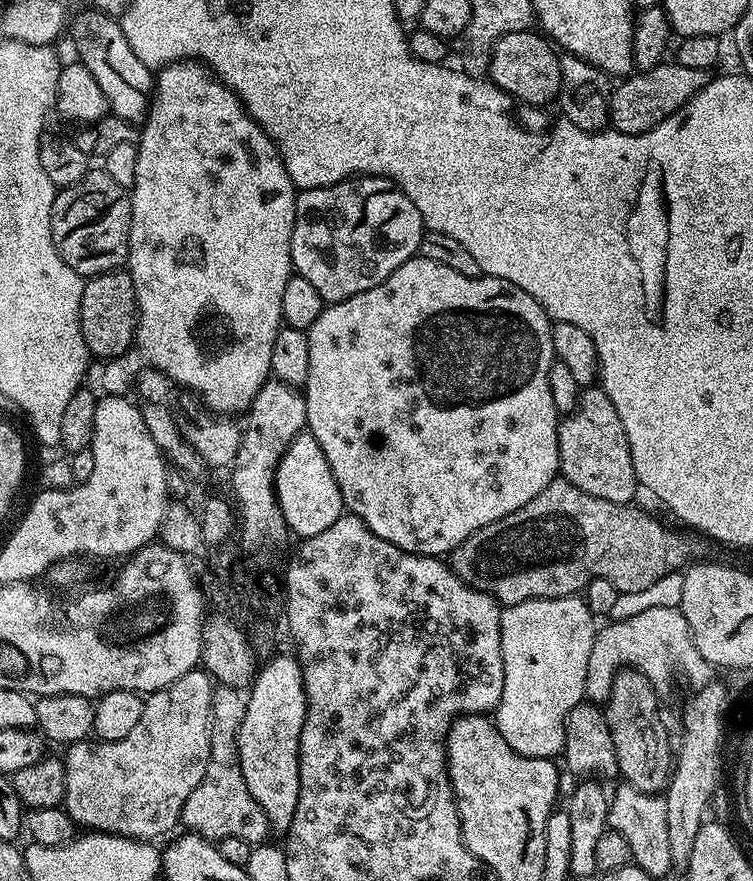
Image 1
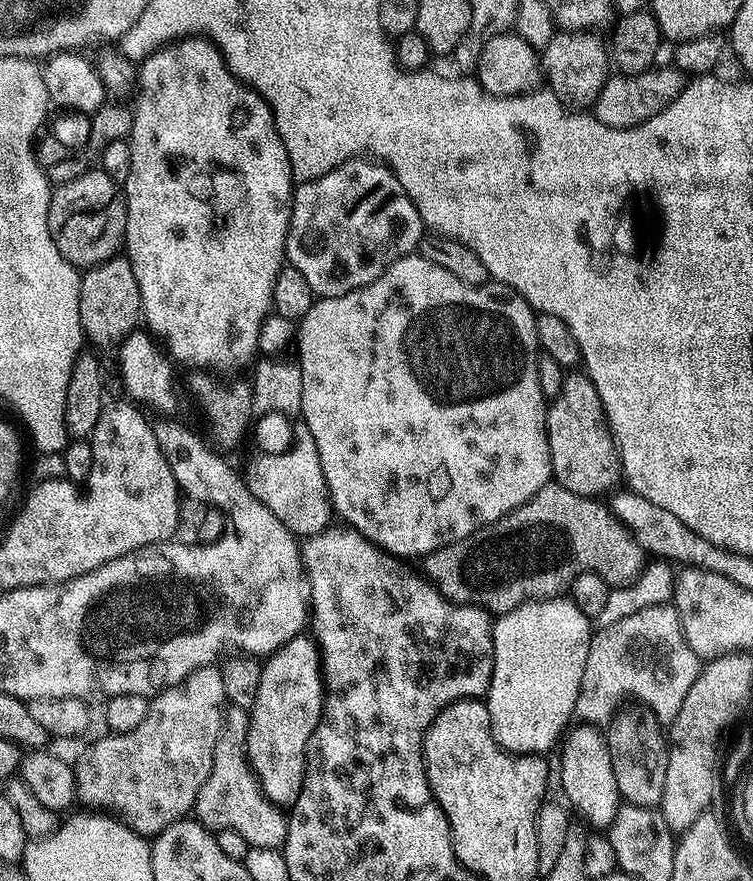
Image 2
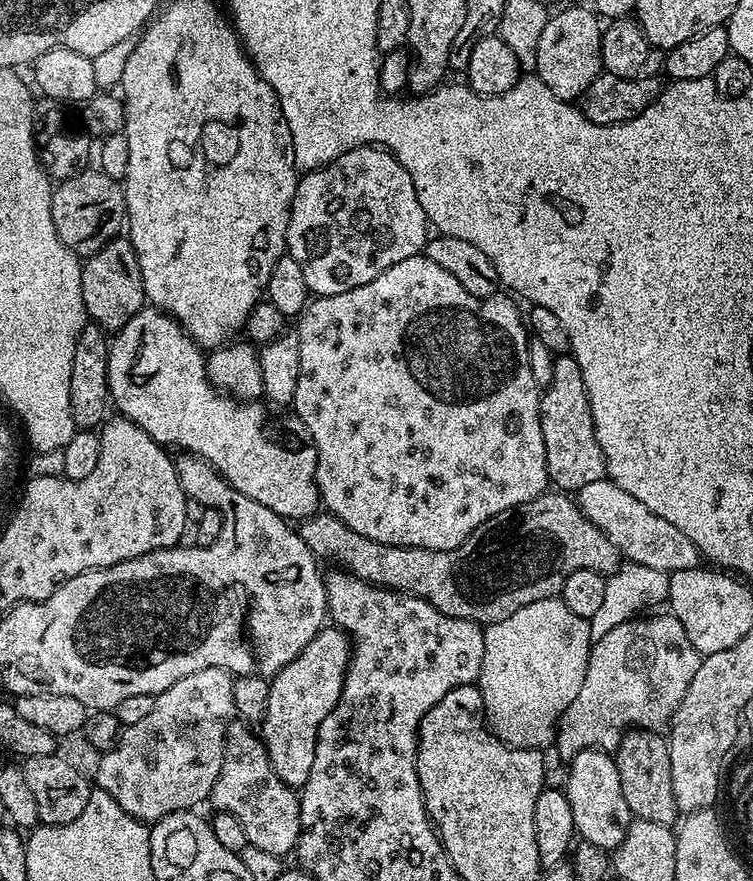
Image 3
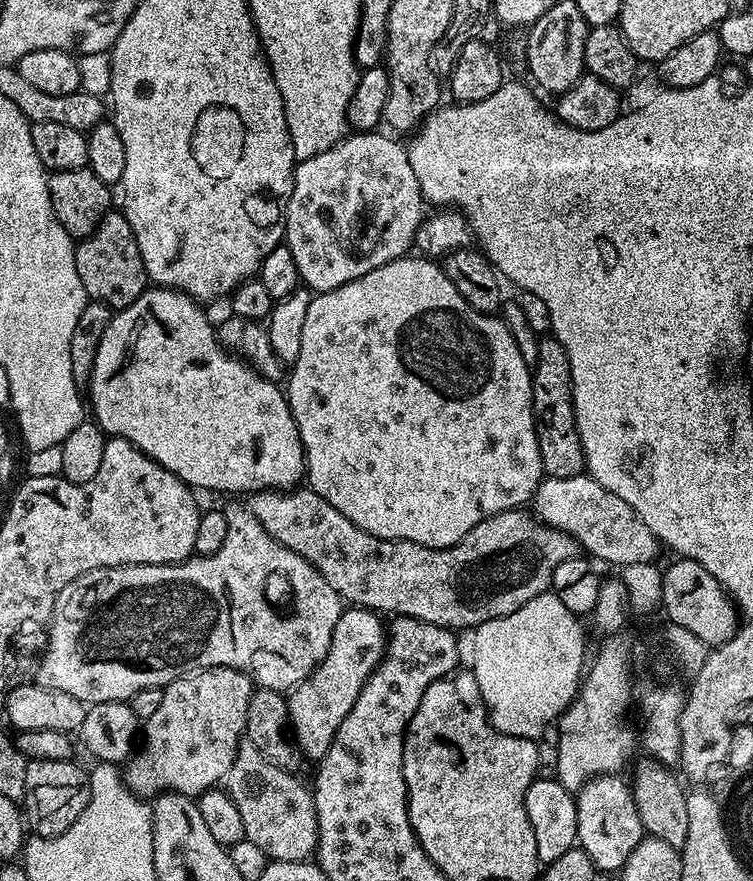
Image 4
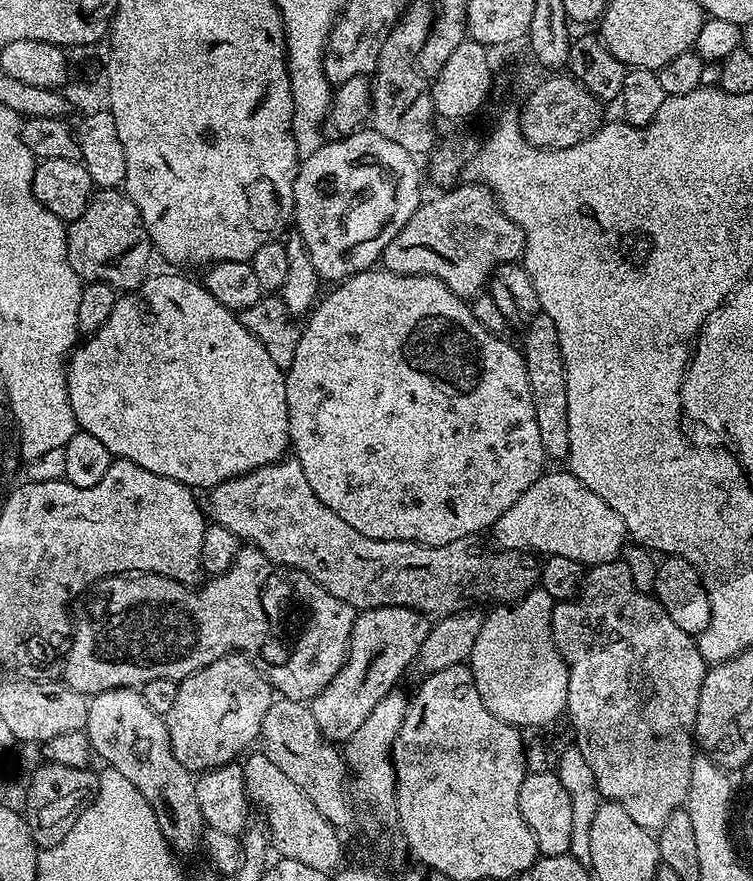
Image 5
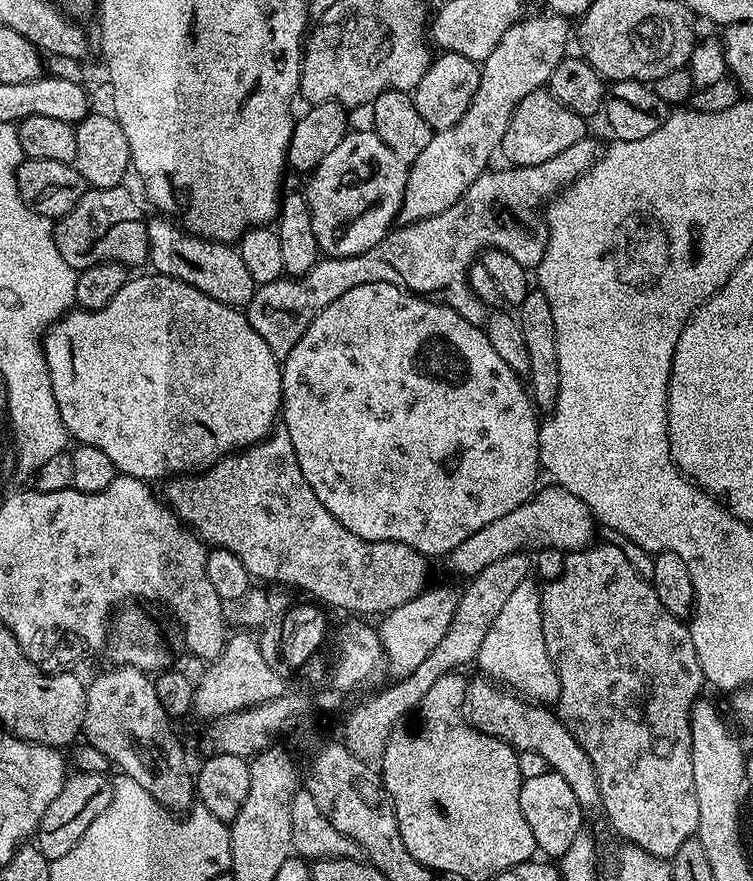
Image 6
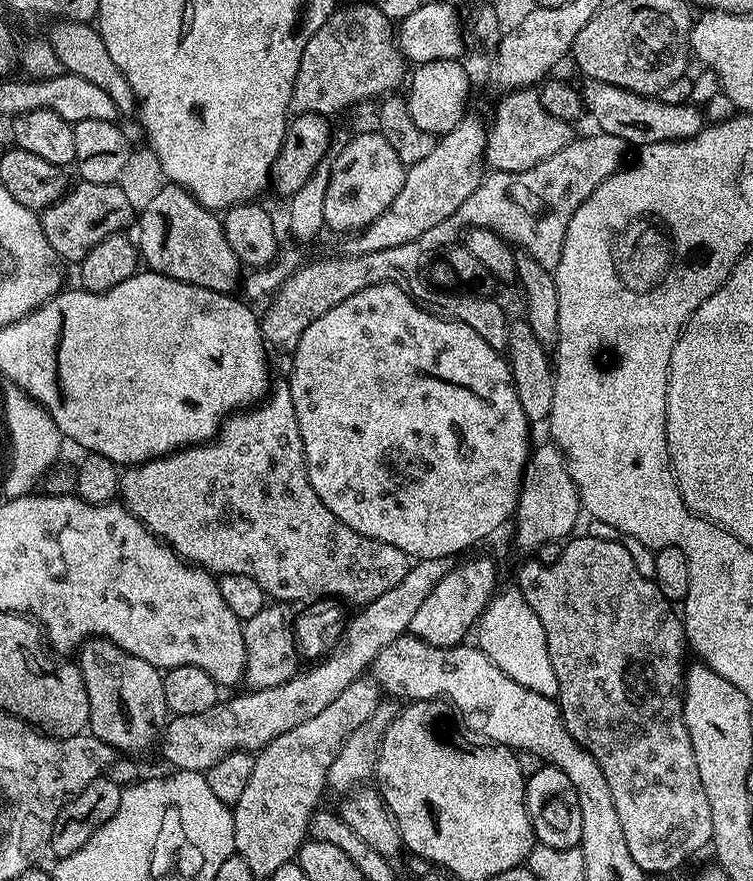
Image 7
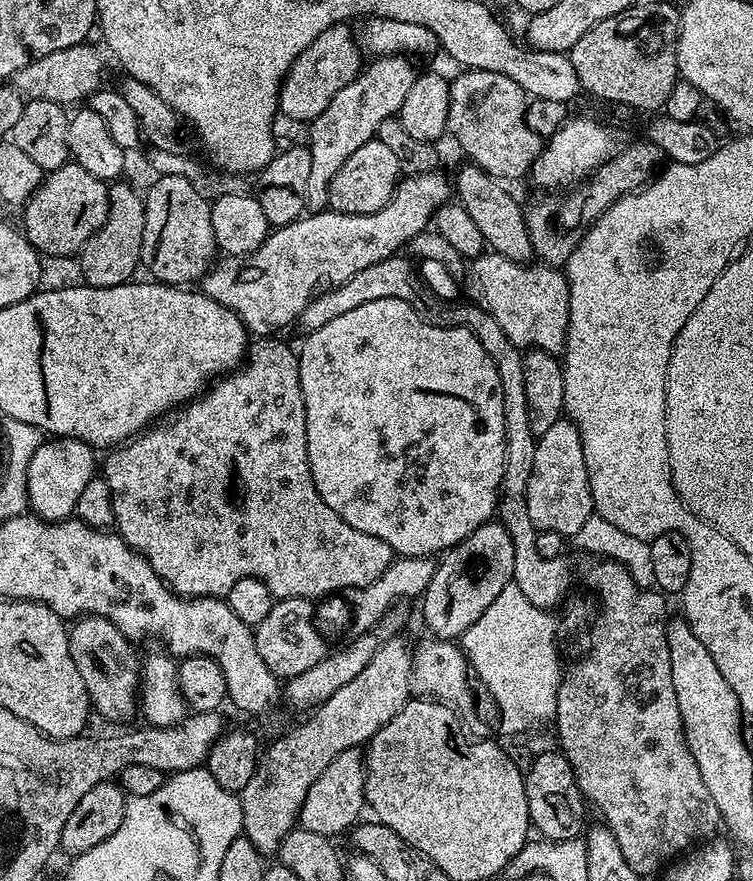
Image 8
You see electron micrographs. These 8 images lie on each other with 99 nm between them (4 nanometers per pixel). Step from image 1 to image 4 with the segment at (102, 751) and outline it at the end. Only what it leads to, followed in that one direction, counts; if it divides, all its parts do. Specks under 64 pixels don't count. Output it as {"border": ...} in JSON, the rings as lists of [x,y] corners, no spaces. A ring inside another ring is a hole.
{"border":[[[206,668],[172,680],[164,688],[158,711],[143,721],[142,743],[135,755],[127,761],[128,769],[123,769],[124,783],[129,790],[141,798],[155,798],[161,792],[177,792],[199,798],[206,790],[227,781],[228,771],[245,735],[246,710],[253,691],[254,685],[246,673],[233,668]]]}

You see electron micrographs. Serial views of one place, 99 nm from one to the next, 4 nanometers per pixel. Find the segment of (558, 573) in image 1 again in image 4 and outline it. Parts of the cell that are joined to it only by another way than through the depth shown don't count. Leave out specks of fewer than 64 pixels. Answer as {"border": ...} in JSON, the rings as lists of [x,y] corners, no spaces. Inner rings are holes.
{"border":[[[300,486],[295,490],[269,490],[251,493],[247,497],[246,507],[252,511],[254,518],[258,518],[258,522],[262,522],[262,526],[266,530],[266,534],[270,534],[270,538],[282,542],[282,546],[294,550],[294,554],[306,558],[306,562],[310,562],[310,566],[314,566],[318,570],[318,574],[322,574],[322,578],[326,578],[326,582],[330,582],[330,586],[334,586],[334,590],[339,594],[341,601],[358,608],[369,609],[377,614],[392,612],[391,615],[393,617],[409,616],[415,620],[421,620],[424,624],[433,624],[439,628],[451,628],[453,630],[468,628],[467,630],[474,630],[482,622],[490,622],[494,618],[502,618],[506,614],[526,606],[526,602],[530,602],[530,598],[538,598],[538,594],[551,589],[554,570],[562,562],[578,556],[578,545],[574,538],[570,538],[566,533],[554,530],[550,526],[541,524],[531,511],[519,508],[511,508],[508,512],[499,512],[482,522],[478,522],[478,526],[474,526],[474,530],[470,530],[470,534],[466,534],[466,538],[462,538],[454,546],[449,548],[427,548],[414,542],[383,540],[377,536],[366,534],[366,530],[354,526],[354,522],[350,522],[350,518],[338,514],[338,510],[334,510],[334,506],[330,506],[330,502],[326,502],[326,498],[322,498],[317,492],[313,492],[307,486]]]}

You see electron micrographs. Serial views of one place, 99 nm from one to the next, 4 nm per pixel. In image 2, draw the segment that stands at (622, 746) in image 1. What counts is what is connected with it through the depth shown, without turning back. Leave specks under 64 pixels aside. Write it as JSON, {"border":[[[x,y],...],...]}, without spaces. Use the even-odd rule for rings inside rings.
{"border":[[[643,706],[628,707],[617,712],[606,728],[610,766],[614,766],[614,782],[618,782],[623,803],[659,809],[663,786],[666,785],[669,741],[665,729],[651,710]]]}

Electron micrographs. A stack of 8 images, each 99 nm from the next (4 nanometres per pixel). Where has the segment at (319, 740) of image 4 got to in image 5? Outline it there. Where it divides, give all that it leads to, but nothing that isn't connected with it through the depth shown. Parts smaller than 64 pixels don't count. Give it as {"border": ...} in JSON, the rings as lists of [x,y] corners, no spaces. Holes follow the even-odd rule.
{"border":[[[365,608],[357,611],[356,621],[348,639],[348,656],[345,658],[343,666],[338,670],[338,674],[334,674],[334,678],[330,678],[328,685],[310,702],[314,722],[318,724],[318,730],[322,732],[325,740],[333,742],[349,740],[354,734],[354,730],[358,730],[358,726],[362,726],[362,722],[366,722],[366,718],[370,716],[370,710],[374,710],[374,706],[378,706],[378,702],[388,692],[393,691],[400,675],[408,667],[413,667],[429,627],[429,617],[409,608]]]}

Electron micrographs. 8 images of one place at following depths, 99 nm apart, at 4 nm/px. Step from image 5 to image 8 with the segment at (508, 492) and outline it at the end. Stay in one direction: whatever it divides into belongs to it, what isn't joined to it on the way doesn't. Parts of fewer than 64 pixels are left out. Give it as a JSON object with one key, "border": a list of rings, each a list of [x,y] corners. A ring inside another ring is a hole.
{"border":[[[378,298],[374,302],[365,302],[362,306],[357,306],[355,310],[349,310],[348,313],[333,318],[331,322],[326,322],[326,326],[318,326],[318,330],[308,332],[305,337],[304,345],[299,345],[298,355],[300,358],[302,402],[306,402],[306,454],[310,462],[310,474],[314,478],[314,486],[318,490],[318,494],[322,494],[322,502],[326,502],[326,506],[330,506],[330,510],[334,510],[334,514],[338,514],[338,518],[350,522],[350,526],[354,526],[354,530],[362,530],[362,534],[374,534],[374,538],[382,538],[382,542],[386,542],[386,546],[390,546],[397,557],[427,556],[432,558],[437,554],[447,552],[454,545],[462,543],[466,537],[474,534],[474,530],[478,530],[478,526],[489,523],[497,515],[502,474],[506,466],[506,442],[504,441],[506,414],[504,413],[504,399],[502,398],[502,382],[498,378],[498,370],[494,366],[490,354],[482,346],[482,342],[478,342],[478,338],[474,334],[470,334],[468,328],[434,326],[423,320],[414,310],[414,306],[402,302],[402,298]]]}

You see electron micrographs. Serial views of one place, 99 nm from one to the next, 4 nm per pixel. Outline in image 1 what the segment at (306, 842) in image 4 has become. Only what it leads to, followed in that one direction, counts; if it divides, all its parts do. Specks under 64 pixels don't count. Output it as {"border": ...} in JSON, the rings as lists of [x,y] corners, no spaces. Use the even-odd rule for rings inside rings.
{"border":[[[217,687],[212,693],[212,741],[208,769],[202,782],[186,798],[186,806],[180,815],[180,824],[189,833],[202,836],[206,840],[219,842],[222,838],[242,838],[250,845],[265,843],[269,839],[268,819],[254,802],[250,790],[246,790],[246,778],[242,778],[238,758],[238,730],[246,714],[248,701],[239,688]]]}

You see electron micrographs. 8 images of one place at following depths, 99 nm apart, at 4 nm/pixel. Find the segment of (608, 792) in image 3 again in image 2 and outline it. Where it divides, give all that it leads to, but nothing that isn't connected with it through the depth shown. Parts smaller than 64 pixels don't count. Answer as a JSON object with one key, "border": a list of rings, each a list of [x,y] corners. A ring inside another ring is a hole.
{"border":[[[576,726],[563,737],[560,752],[560,788],[564,791],[563,799],[570,805],[571,811],[576,812],[585,825],[591,826],[596,830],[607,830],[612,827],[620,805],[620,791],[618,782],[614,782],[614,766],[610,766],[610,750],[605,733],[596,726]]]}

